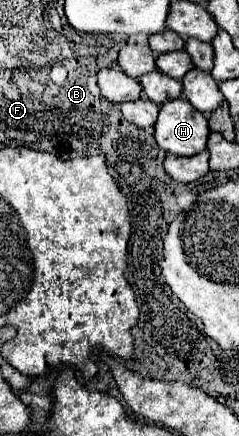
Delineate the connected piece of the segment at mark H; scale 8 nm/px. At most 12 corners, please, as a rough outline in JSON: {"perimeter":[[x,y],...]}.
{"perimeter":[[168,100],[156,142],[174,156],[206,150],[208,120],[188,100]]}

